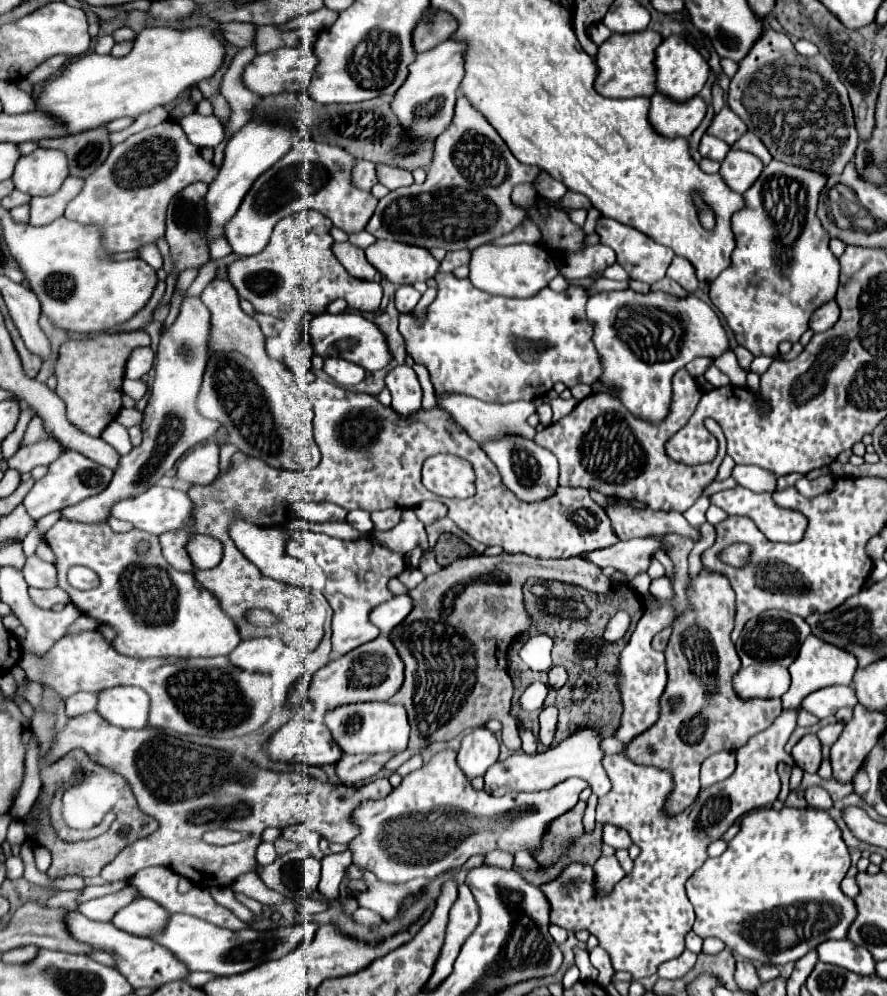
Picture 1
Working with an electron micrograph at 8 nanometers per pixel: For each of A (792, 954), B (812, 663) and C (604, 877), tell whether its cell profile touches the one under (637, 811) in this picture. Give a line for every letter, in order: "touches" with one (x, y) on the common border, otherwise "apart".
A: touches (687, 895)
B: touches (789, 710)
C: touches (596, 886)

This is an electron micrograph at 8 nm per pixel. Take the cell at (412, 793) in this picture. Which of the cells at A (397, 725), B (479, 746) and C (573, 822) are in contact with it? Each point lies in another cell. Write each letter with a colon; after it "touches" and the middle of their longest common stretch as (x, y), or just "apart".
A: apart
B: touches (460, 767)
C: touches (554, 819)

